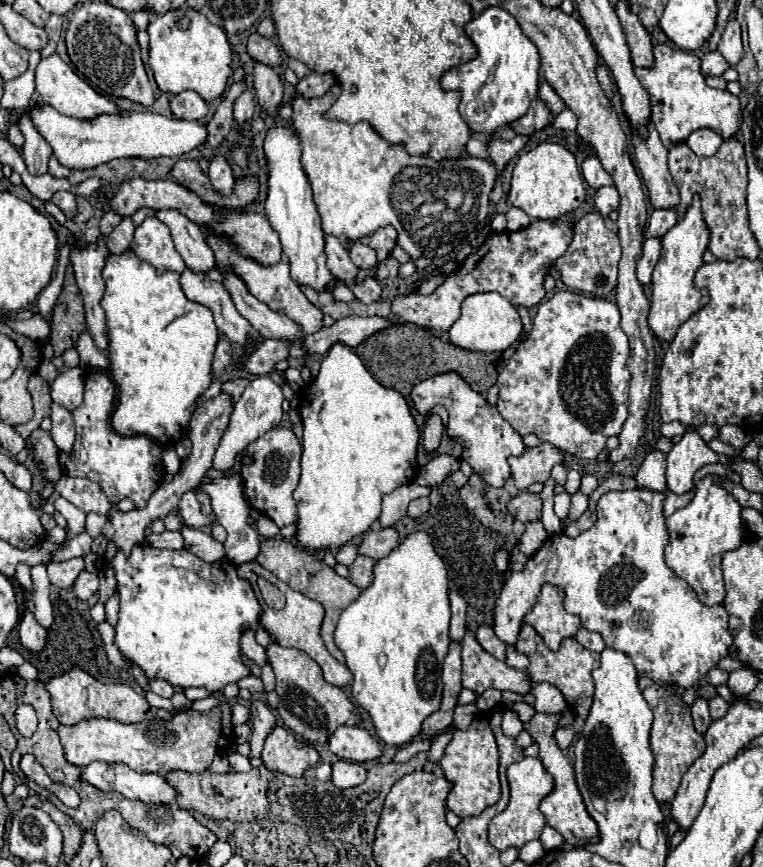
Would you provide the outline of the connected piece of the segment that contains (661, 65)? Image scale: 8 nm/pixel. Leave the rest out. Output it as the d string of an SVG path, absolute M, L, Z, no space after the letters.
M655 46L655 66L653 68L635 68L635 74L641 86L649 92L653 112L651 122L659 132L667 148L685 142L687 136L699 128L711 128L723 140L729 140L739 130L741 102L727 90L715 90L705 84L703 74L699 72L701 60L693 52L675 50L671 46Z

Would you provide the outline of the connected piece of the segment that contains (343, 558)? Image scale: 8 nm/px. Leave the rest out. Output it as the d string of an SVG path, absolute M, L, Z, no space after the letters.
M349 542L349 544L341 546L335 558L337 558L339 564L343 564L343 566L351 566L353 560L357 558L357 544L351 544L351 542Z

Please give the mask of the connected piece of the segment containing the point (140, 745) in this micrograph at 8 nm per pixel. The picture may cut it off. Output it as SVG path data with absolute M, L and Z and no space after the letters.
M223 702L217 708L209 712L195 712L185 710L177 712L171 720L143 720L137 724L121 724L109 718L87 718L75 726L59 726L59 740L65 748L65 760L83 768L95 760L103 762L123 762L135 772L171 772L171 770L183 770L183 772L205 772L211 766L213 756L217 754L219 746L221 750L227 750L233 744L233 724L231 724L231 704Z

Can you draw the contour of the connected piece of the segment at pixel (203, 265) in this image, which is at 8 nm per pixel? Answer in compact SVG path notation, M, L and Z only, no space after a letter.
M159 210L157 218L169 226L175 250L181 254L189 270L197 274L207 274L215 268L215 256L207 246L203 230L175 210Z

